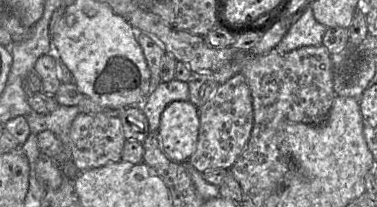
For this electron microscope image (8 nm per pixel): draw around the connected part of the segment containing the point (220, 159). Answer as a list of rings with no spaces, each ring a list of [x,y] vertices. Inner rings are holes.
[[[237,73],[220,84],[210,99],[198,110],[198,143],[188,162],[201,173],[218,168],[229,170],[245,148],[254,123],[253,101],[246,78]]]

